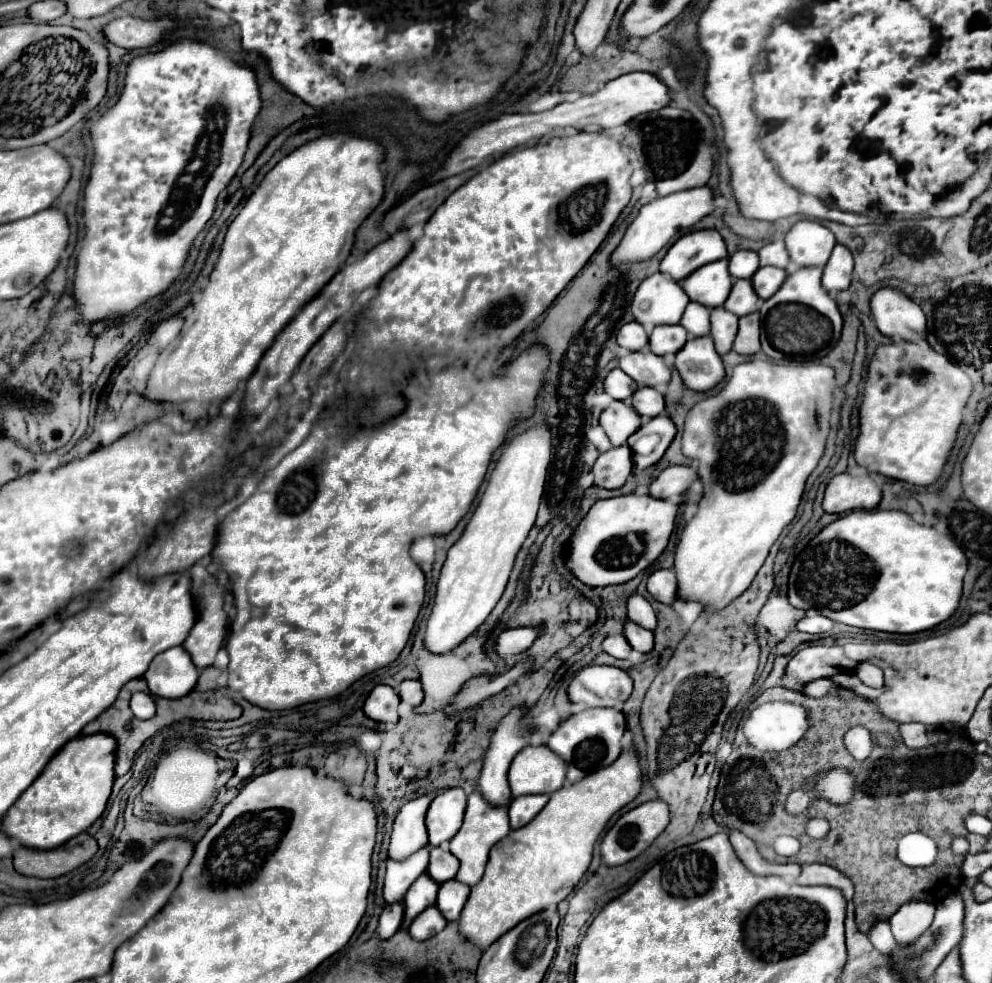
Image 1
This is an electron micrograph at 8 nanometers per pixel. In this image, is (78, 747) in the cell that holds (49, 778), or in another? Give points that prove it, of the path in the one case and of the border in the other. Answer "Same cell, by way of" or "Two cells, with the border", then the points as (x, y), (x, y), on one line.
Same cell, by way of (49, 776)

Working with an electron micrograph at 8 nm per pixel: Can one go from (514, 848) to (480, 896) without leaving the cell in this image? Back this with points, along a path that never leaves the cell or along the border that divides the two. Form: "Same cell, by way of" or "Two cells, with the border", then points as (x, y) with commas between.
Same cell, by way of (496, 866), (480, 894)

